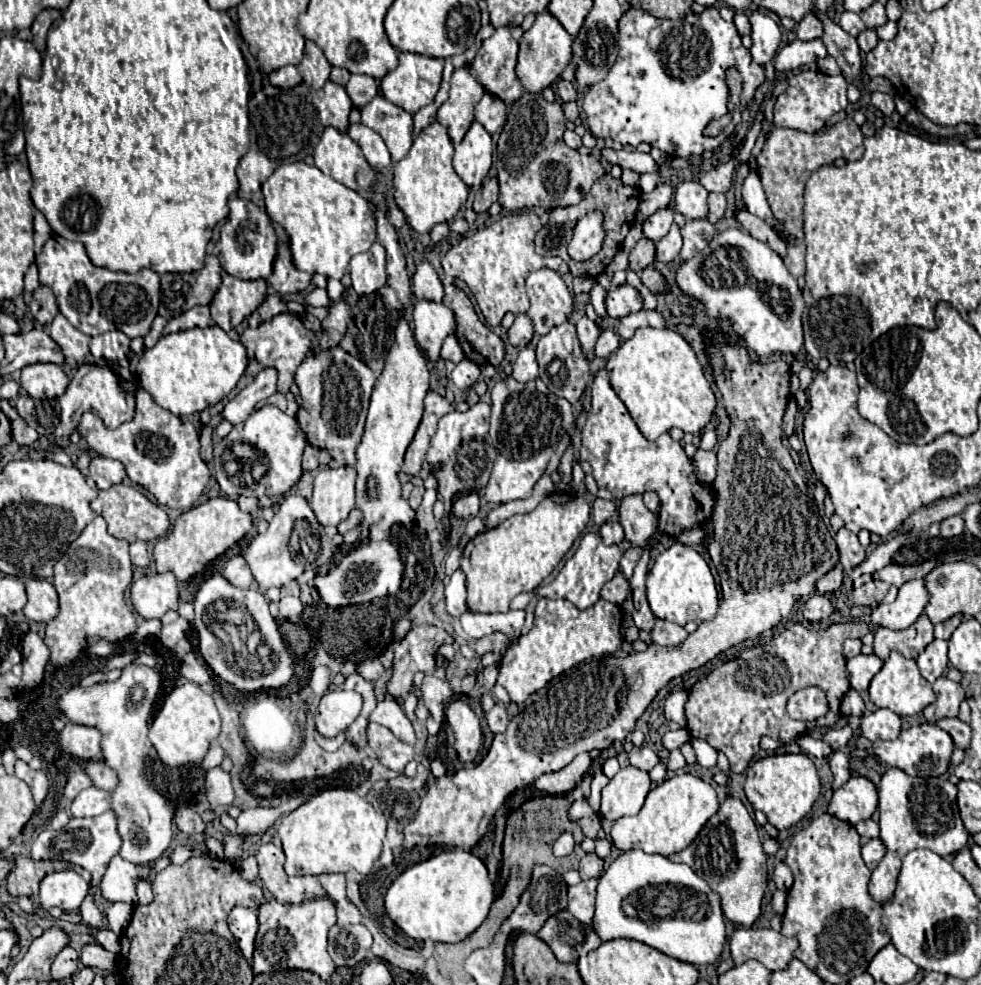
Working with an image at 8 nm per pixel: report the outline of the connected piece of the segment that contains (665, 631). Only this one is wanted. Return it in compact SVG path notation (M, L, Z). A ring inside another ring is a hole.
M656 620L656 626L652 630L654 644L660 646L678 646L688 638L688 632L684 626L668 622L668 620Z

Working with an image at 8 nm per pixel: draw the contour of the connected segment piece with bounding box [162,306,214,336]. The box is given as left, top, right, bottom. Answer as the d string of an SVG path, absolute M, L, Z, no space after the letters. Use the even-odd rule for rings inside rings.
M194 306L190 310L186 310L184 314L180 314L178 318L172 318L168 320L166 328L162 330L162 336L164 334L174 334L174 332L180 332L180 330L190 330L190 328L208 328L212 326L212 318L210 318L210 310L208 306Z

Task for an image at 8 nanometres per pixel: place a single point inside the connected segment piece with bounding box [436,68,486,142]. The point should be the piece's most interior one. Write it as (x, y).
(456, 114)

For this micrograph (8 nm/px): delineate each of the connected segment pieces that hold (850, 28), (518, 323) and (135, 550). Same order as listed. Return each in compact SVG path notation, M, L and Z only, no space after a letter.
M844 10L840 16L840 26L850 34L850 36L858 36L858 32L862 32L866 26L862 22L862 18L856 12L848 12Z
M518 314L508 330L508 344L514 348L524 348L534 336L534 322L528 314Z
M134 542L134 544L130 544L130 558L132 558L134 566L146 568L148 562L150 562L150 556L148 556L148 550L146 550L146 542Z

